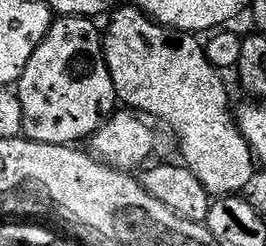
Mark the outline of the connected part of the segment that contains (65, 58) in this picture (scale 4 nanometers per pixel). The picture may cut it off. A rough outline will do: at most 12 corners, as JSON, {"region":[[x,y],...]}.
{"region":[[56,21],[23,67],[34,142],[79,144],[117,110],[102,31]]}

